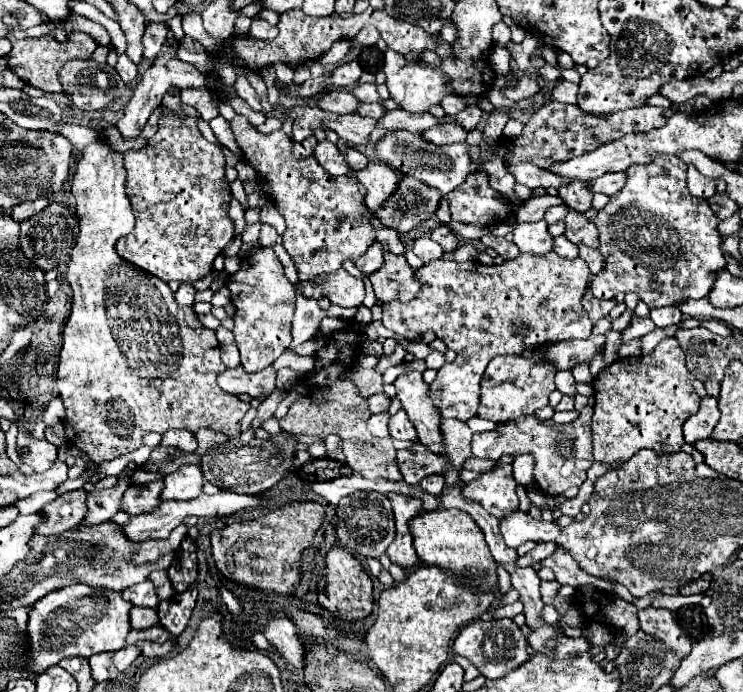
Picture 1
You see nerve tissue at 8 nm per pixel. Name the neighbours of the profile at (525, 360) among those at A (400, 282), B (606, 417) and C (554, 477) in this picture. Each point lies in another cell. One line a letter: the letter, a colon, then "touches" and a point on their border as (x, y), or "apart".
A: apart
B: apart
C: touches (515, 418)

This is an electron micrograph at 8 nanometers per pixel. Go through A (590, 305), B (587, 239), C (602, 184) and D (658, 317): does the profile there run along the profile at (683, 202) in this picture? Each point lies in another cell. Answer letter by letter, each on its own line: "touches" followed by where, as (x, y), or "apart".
A: touches (594, 295)
B: touches (598, 234)
C: touches (622, 187)
D: touches (663, 306)

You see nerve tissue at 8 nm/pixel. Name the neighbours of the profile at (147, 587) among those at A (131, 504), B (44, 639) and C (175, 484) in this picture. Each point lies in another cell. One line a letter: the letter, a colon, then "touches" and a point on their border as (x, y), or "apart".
A: apart
B: touches (126, 599)
C: apart

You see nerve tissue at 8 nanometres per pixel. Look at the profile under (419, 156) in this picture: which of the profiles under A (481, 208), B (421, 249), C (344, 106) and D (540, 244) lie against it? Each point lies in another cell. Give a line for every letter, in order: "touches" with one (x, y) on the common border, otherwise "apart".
A: touches (460, 183)
B: apart
C: apart
D: apart

